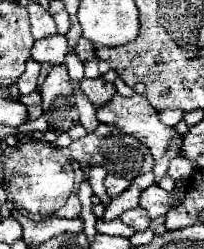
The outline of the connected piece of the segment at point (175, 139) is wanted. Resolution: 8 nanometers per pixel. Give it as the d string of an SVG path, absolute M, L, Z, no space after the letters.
M115 95L113 97L113 103L107 103L105 107L101 107L101 111L97 111L97 119L101 123L109 123L113 127L121 127L121 131L141 139L141 143L145 143L151 151L153 151L153 157L157 159L155 167L153 167L153 173L155 173L155 179L159 181L165 171L167 171L167 165L173 157L181 157L181 143L183 143L183 135L177 133L175 127L169 127L169 125L163 125L159 119L157 119L157 111L149 105L149 101L143 97L143 95L133 95L133 97L121 97L121 95Z

